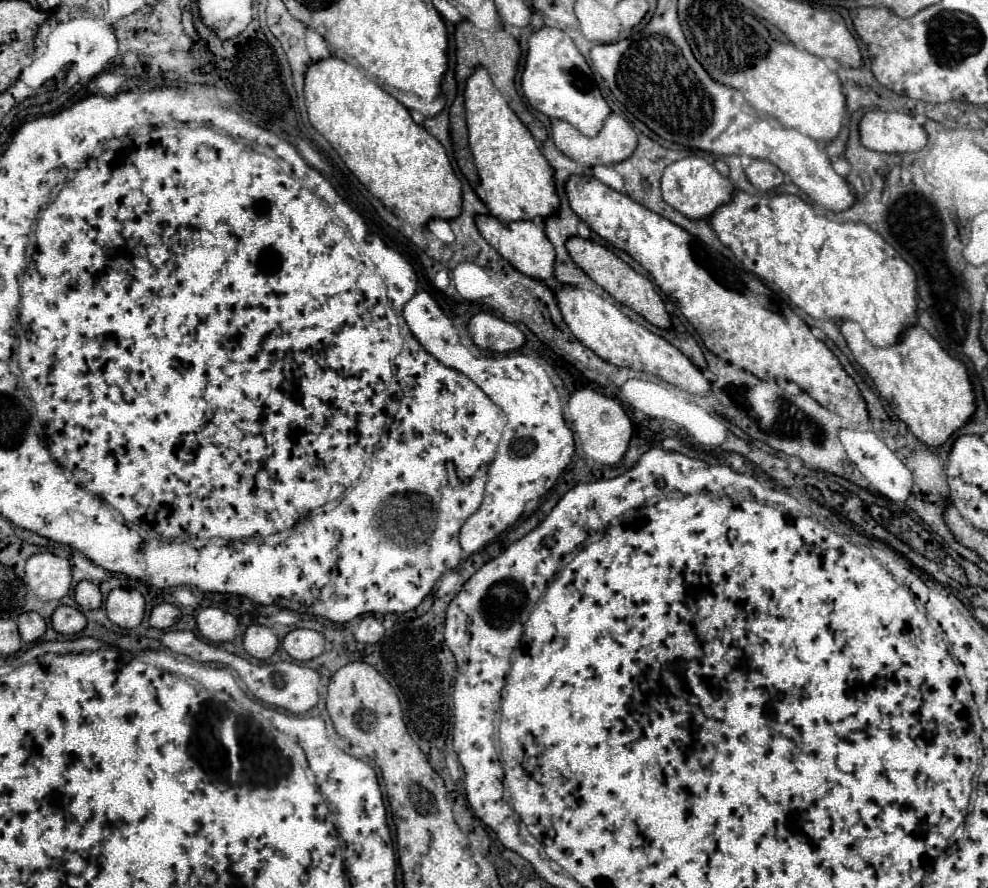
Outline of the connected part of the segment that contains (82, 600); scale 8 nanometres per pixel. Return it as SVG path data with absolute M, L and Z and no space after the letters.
M80 581L76 585L74 599L82 609L98 609L102 605L102 593L92 581Z

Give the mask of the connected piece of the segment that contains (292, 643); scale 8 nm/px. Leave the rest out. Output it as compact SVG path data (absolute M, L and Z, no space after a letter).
M294 629L284 637L282 647L296 661L308 661L324 651L324 637L312 629Z

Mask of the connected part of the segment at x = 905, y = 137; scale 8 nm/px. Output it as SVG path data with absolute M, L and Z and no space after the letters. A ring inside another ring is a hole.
M868 111L860 121L860 141L878 153L916 153L928 135L914 117L900 111Z

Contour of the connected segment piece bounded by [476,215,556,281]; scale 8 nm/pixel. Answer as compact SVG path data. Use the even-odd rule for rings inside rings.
M478 215L476 217L476 225L478 231L482 233L482 237L506 259L510 261L512 267L516 267L520 273L536 279L536 281L544 281L550 279L554 275L554 247L548 241L546 233L542 231L540 225L536 225L534 221L514 221L514 223L502 223L492 215Z

